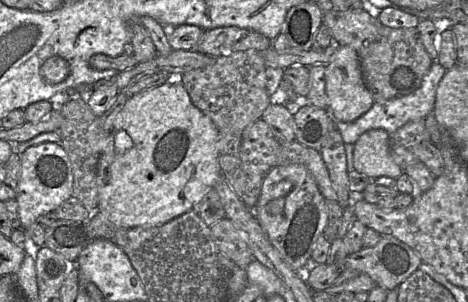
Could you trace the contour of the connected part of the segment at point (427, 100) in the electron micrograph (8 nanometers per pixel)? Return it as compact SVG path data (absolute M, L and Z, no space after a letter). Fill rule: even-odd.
M433 62L429 71L422 80L420 87L409 95L374 102L372 107L362 116L351 122L336 121L336 128L342 135L344 143L355 144L358 138L371 129L384 129L390 135L410 121L425 119L433 113L436 101L436 92L446 69Z

